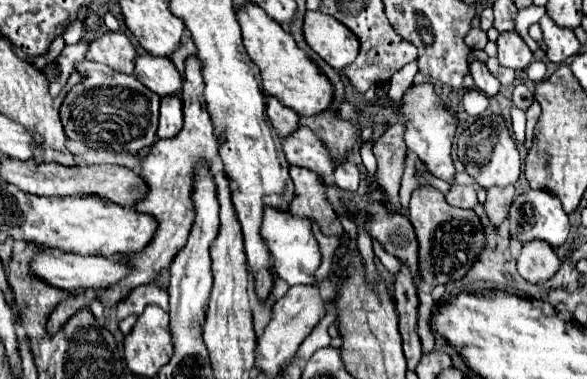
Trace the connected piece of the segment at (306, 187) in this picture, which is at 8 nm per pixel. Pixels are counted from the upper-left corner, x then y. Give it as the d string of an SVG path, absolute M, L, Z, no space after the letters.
M290 166L290 176L294 182L294 198L290 200L290 212L294 216L312 218L320 224L322 234L336 236L342 232L342 224L332 210L326 196L326 184L316 172L308 172L300 166Z

